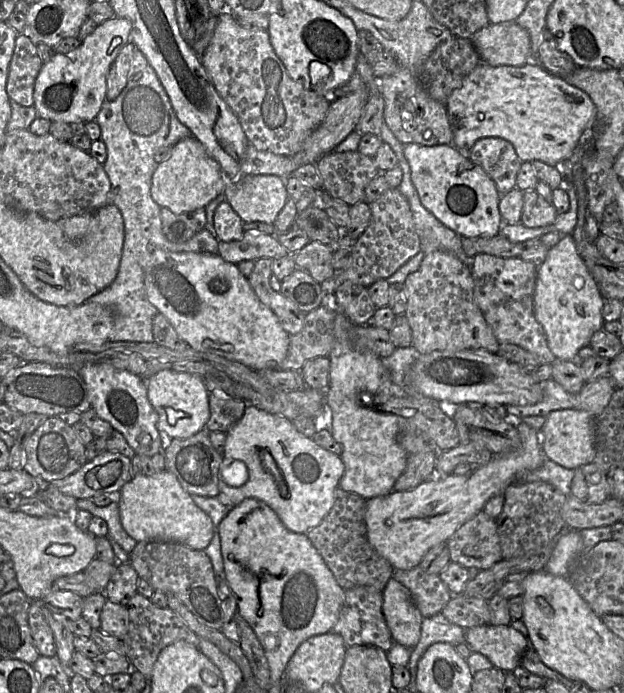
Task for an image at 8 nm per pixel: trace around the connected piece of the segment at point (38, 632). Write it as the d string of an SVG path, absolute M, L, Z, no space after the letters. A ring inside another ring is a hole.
M33 600L28 610L28 623L35 646L40 655L46 657L56 656L56 644L52 629L44 613L43 600Z

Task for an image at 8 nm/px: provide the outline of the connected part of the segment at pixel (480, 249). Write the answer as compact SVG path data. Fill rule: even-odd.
M498 233L494 237L461 237L464 252L471 257L489 254L498 257L519 257L521 242L511 242Z

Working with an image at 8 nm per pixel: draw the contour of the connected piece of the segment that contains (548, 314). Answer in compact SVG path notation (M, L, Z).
M565 235L549 248L544 262L537 267L537 277L534 290L534 313L538 322L545 330L550 350L557 359L576 361L578 351L588 346L594 332L603 328L602 309L605 298L589 273L582 258L577 252L572 235Z

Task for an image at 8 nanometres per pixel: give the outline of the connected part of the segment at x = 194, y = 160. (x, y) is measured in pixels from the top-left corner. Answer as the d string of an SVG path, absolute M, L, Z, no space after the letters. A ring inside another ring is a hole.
M191 136L172 146L170 157L158 164L152 176L151 196L160 207L175 214L190 213L205 208L223 194L226 184L227 179L219 163L200 141Z

